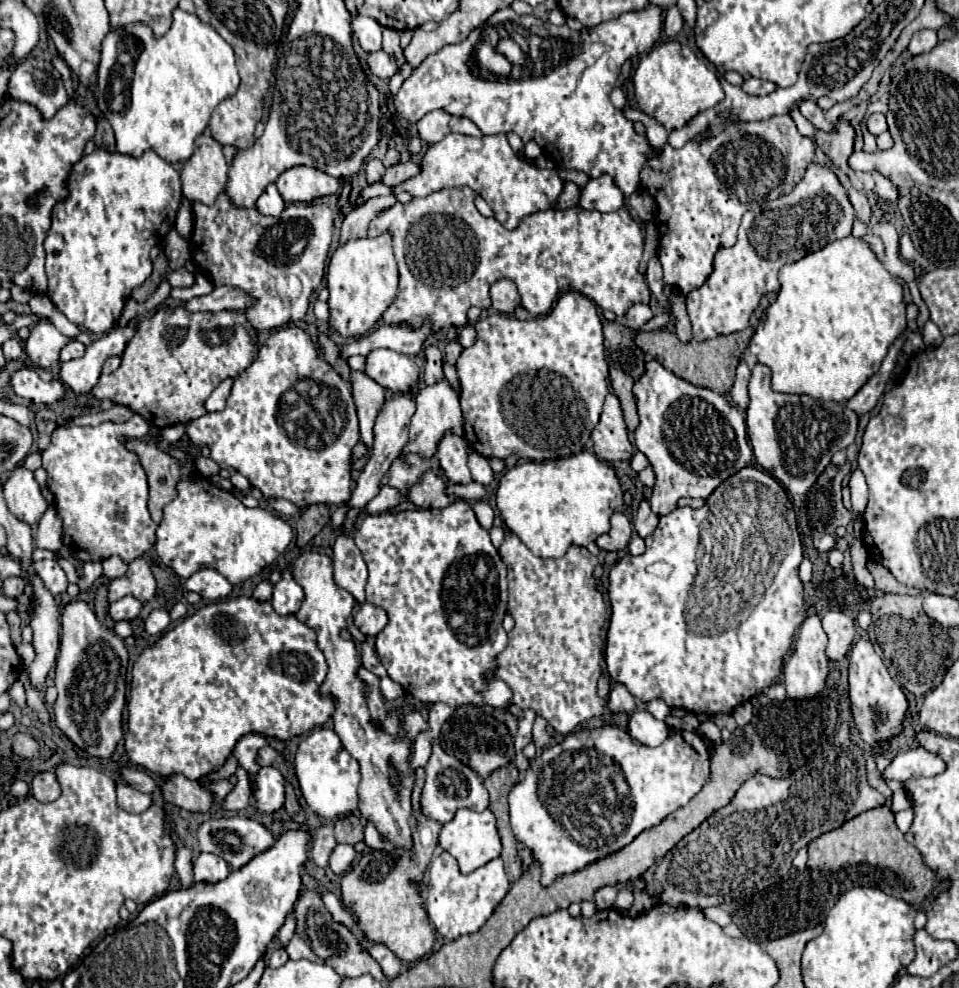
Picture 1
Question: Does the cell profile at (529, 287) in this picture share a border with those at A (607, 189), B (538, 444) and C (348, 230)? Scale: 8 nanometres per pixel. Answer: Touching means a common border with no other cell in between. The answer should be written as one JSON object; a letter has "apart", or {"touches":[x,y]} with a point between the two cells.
{"A":{"touches":[600,211]},"B":{"touches":[561,296]},"C":{"touches":[375,215]}}

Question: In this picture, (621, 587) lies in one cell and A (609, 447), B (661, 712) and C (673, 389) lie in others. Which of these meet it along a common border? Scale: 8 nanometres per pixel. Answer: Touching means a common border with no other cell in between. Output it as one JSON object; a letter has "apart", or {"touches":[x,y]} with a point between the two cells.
{"A":"apart","B":{"touches":[659,699]},"C":{"touches":[726,479]}}

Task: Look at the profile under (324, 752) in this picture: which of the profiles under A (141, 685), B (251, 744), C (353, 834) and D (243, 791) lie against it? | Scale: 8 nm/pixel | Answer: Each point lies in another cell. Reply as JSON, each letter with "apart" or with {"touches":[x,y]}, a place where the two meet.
{"A":{"touches":[312,728]},"B":"apart","C":{"touches":[344,816]},"D":"apart"}

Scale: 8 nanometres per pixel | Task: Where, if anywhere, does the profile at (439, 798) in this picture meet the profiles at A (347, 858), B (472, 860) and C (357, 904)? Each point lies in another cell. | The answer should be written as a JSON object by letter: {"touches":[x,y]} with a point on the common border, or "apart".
{"A":"apart","B":{"touches":[461,809]},"C":{"touches":[419,801]}}

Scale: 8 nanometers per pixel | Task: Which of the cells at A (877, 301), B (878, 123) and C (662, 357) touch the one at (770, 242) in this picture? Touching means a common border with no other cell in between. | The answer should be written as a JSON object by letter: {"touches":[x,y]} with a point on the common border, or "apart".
{"A":{"touches":[805,255]},"B":"apart","C":{"touches":[717,336]}}

